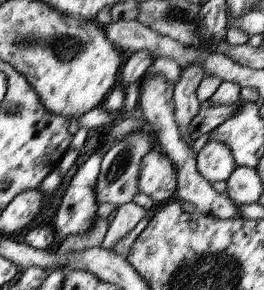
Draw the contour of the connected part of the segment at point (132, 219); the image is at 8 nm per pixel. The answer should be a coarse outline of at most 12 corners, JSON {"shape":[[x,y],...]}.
{"shape":[[129,201],[115,208],[102,246],[111,250],[146,209]]}

